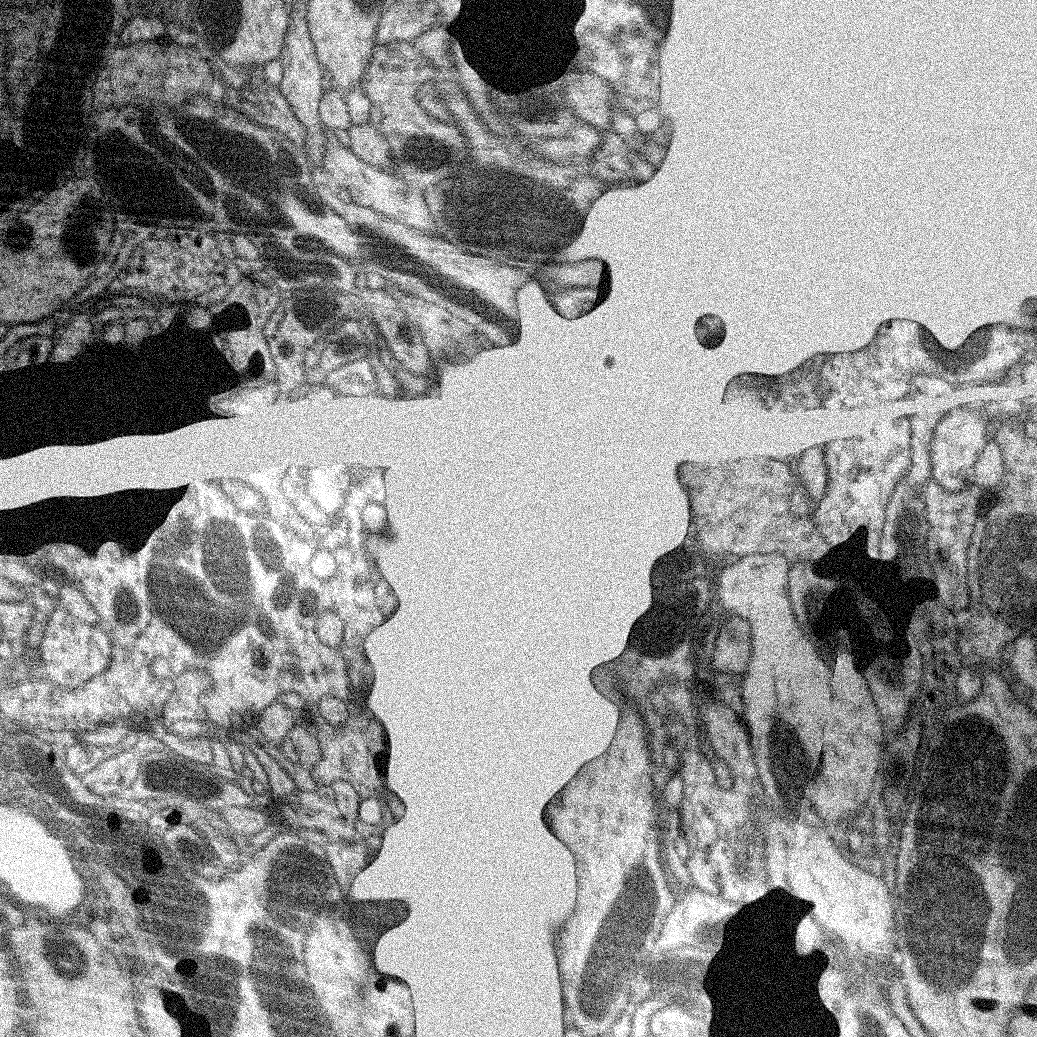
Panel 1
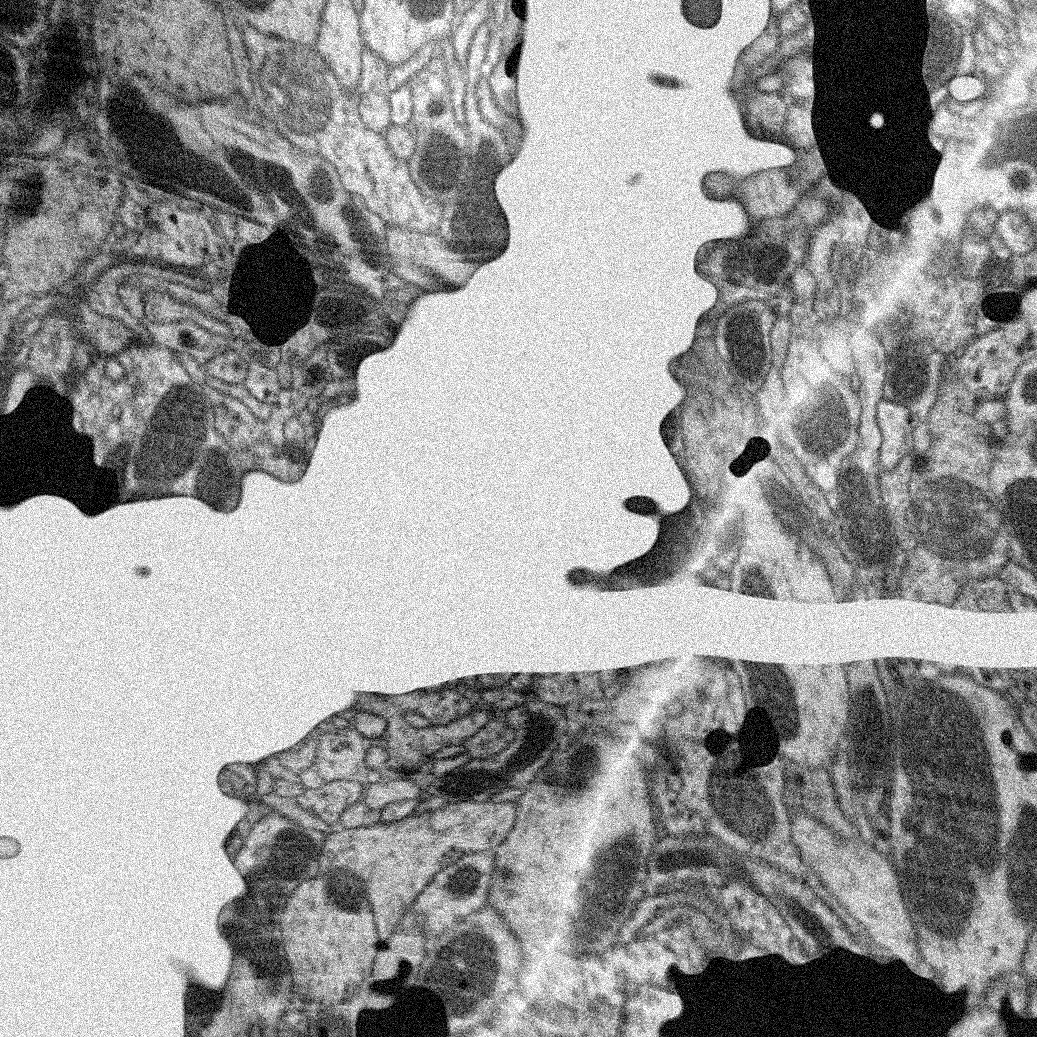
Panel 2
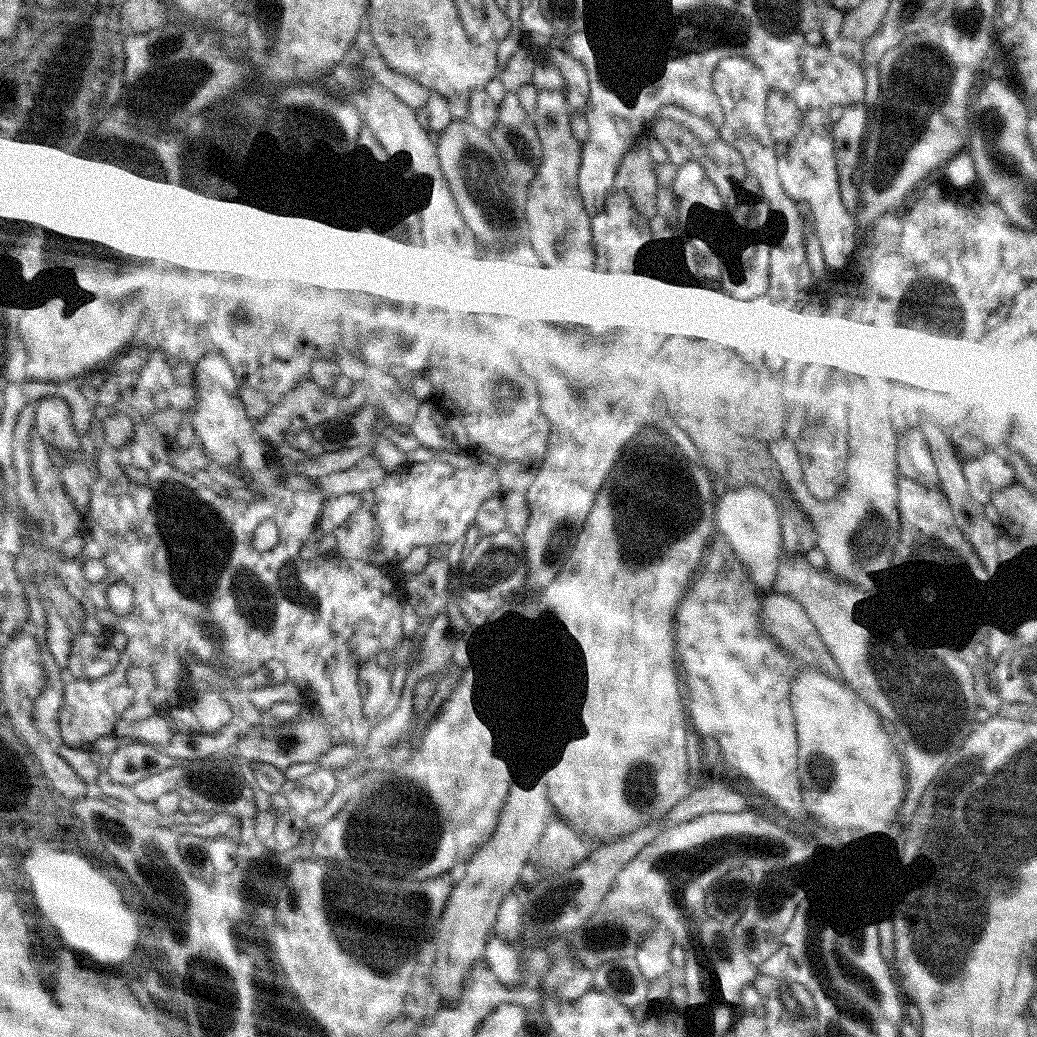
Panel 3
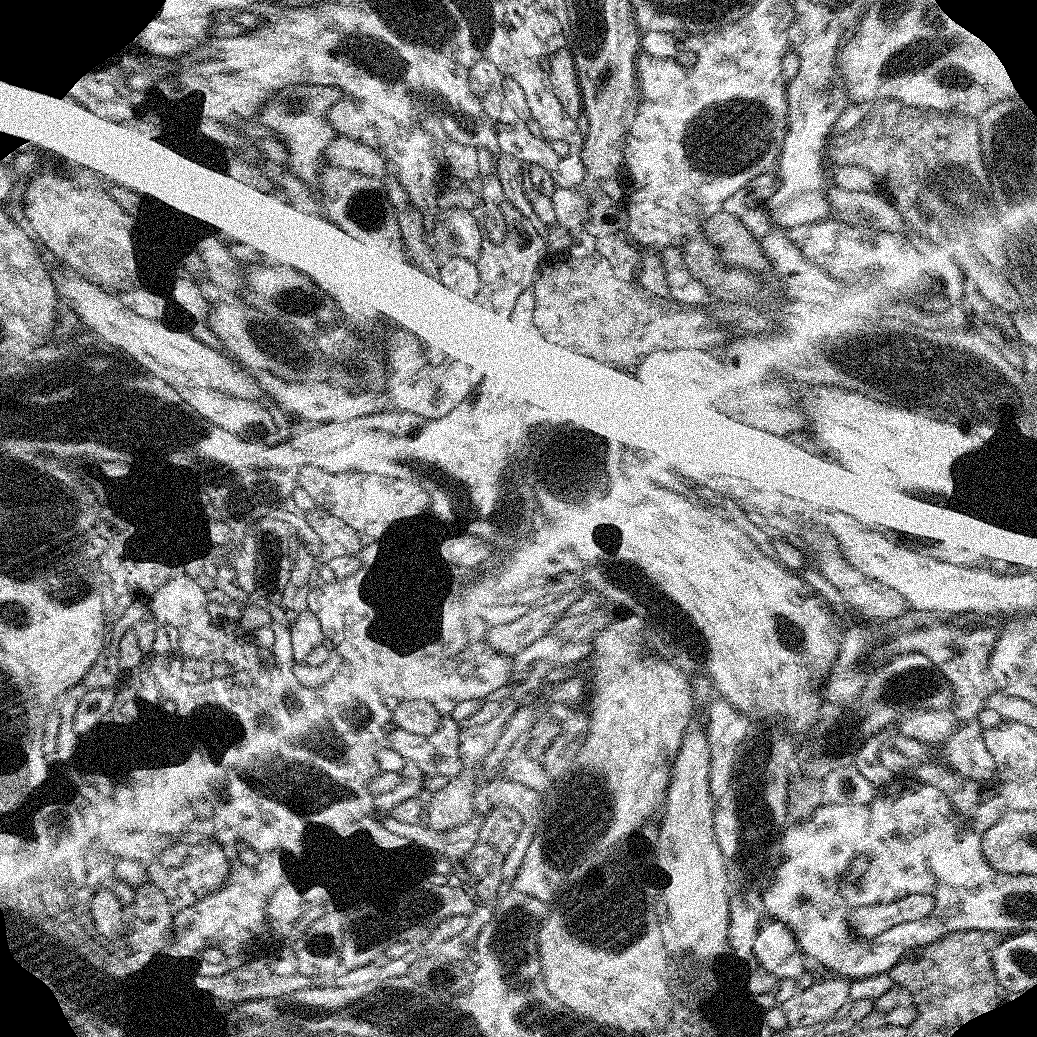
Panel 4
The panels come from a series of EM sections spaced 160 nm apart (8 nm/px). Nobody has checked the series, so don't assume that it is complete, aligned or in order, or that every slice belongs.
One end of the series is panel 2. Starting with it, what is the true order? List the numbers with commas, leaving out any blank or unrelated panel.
2, 1, 4, 3

